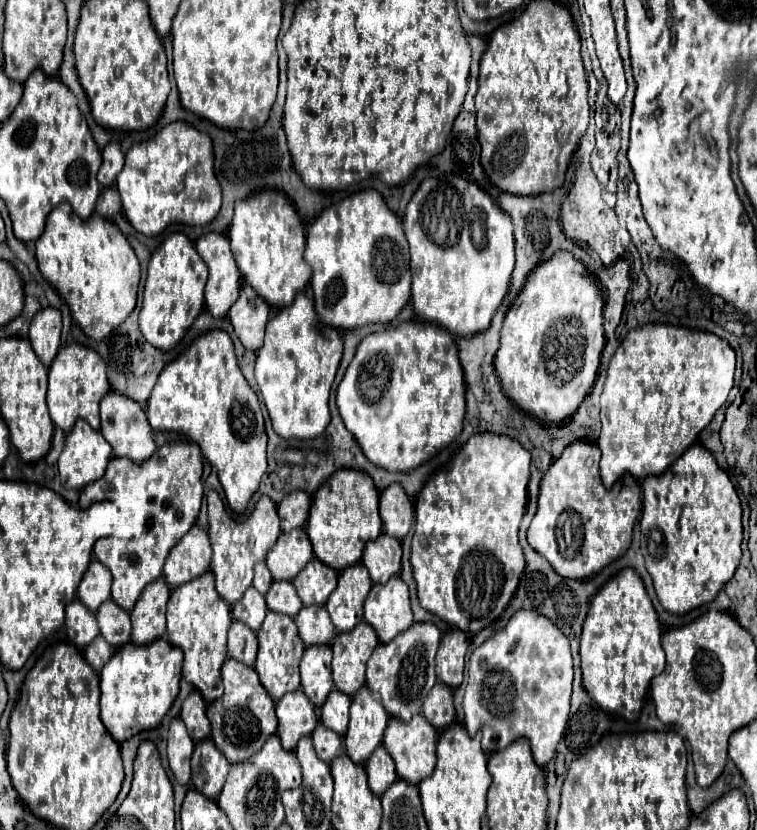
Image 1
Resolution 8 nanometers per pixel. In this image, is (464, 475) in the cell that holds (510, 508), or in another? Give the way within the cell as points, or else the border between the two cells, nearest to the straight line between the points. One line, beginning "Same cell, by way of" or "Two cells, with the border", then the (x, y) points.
Same cell, by way of (483, 494)

